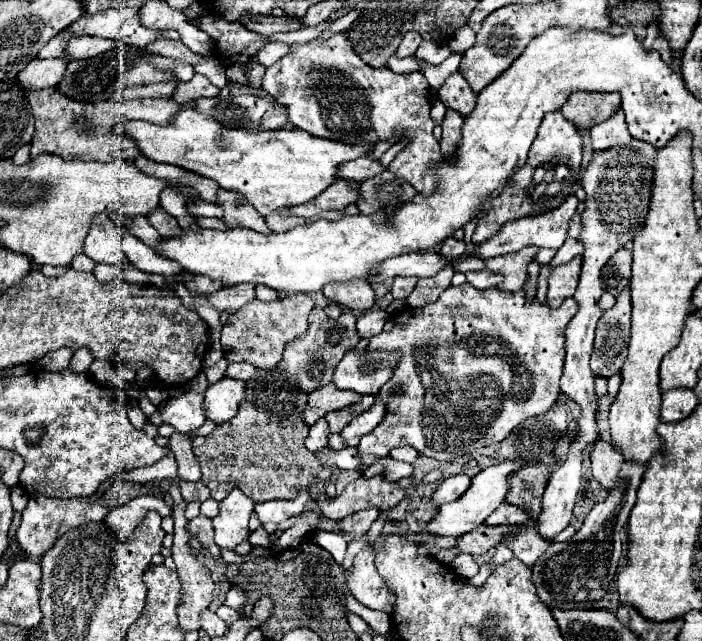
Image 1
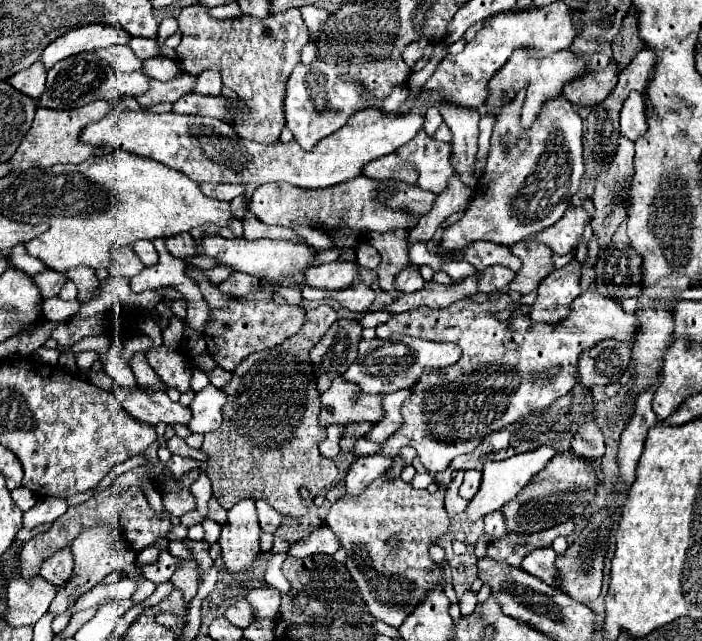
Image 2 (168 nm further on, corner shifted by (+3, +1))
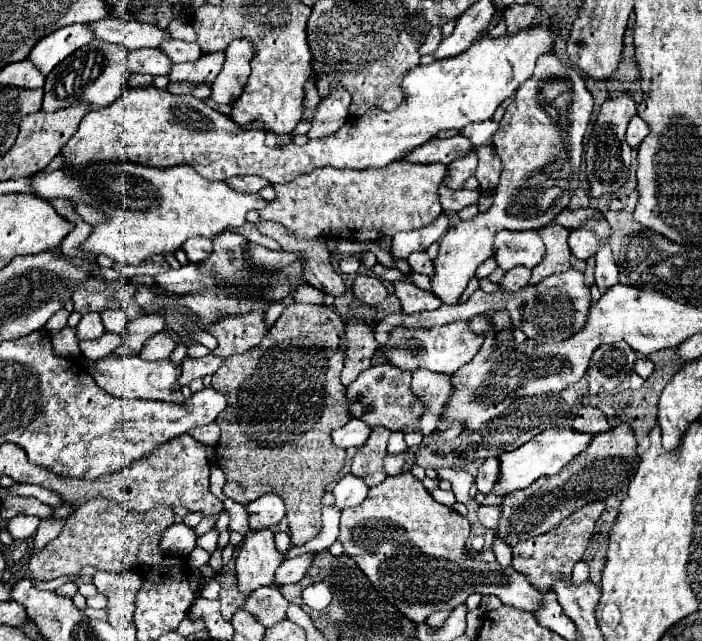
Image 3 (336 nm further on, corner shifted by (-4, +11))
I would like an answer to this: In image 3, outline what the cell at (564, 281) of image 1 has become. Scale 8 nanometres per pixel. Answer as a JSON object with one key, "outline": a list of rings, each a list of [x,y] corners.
{"outline":[[[568,269],[564,273],[552,275],[544,279],[538,285],[528,285],[526,289],[518,293],[484,293],[482,289],[476,289],[466,303],[458,305],[440,305],[434,311],[422,311],[414,315],[388,315],[384,321],[380,321],[374,329],[374,337],[380,347],[386,347],[388,335],[396,327],[406,327],[406,329],[432,329],[438,325],[448,325],[452,321],[460,319],[472,319],[488,309],[506,309],[510,311],[510,317],[514,321],[514,327],[524,331],[524,335],[532,341],[564,341],[572,337],[572,333],[578,333],[584,329],[586,319],[588,319],[588,309],[590,309],[590,289],[584,285],[584,275],[576,269]]]}

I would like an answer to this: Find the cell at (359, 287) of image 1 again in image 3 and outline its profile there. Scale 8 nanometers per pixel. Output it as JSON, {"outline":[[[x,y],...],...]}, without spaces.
{"outline":[[[358,275],[352,291],[358,301],[368,303],[368,305],[376,305],[376,303],[384,301],[388,295],[388,289],[384,287],[384,283],[380,279],[368,277],[368,275]]]}

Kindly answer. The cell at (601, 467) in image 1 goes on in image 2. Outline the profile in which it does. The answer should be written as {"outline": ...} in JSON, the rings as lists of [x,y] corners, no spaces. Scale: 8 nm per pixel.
{"outline":[[[591,421],[581,425],[571,439],[571,447],[579,457],[589,461],[599,461],[605,455],[605,441],[597,423]]]}

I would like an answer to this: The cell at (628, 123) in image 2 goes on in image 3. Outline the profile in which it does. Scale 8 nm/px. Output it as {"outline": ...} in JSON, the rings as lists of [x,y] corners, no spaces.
{"outline":[[[638,115],[632,117],[630,125],[628,125],[628,131],[626,131],[626,141],[632,149],[638,149],[638,145],[646,139],[646,135],[650,133],[650,127],[646,125],[646,121],[642,121]]]}

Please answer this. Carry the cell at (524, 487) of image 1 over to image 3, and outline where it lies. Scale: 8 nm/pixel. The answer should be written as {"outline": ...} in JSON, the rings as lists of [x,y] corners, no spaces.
{"outline":[[[620,423],[606,433],[594,435],[588,451],[566,465],[566,473],[562,471],[552,477],[540,477],[528,489],[508,493],[502,503],[502,515],[498,527],[494,529],[494,535],[506,545],[514,547],[518,541],[556,529],[556,525],[560,525],[560,521],[570,517],[576,509],[582,509],[586,503],[598,501],[598,495],[600,499],[606,499],[614,493],[620,493],[630,483],[638,461],[640,455],[636,453],[634,429],[628,423]]]}

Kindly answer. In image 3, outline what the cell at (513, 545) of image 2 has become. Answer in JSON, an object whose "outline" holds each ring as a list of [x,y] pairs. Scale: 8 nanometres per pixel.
{"outline":[[[602,501],[588,503],[582,509],[578,509],[576,513],[572,513],[568,519],[564,519],[550,533],[544,533],[544,535],[520,541],[516,545],[516,549],[512,549],[512,555],[514,555],[512,567],[516,571],[524,573],[528,577],[528,581],[532,581],[532,585],[536,589],[540,589],[540,591],[550,591],[552,585],[556,581],[560,581],[560,579],[562,581],[570,581],[572,569],[582,559],[582,555],[584,555],[584,551],[588,547],[588,541],[592,537],[594,525],[596,525],[598,517],[602,515],[602,511],[604,511],[604,503]]]}

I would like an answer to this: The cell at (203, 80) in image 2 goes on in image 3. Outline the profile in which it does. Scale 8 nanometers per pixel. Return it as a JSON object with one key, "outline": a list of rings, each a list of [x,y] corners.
{"outline":[[[236,39],[226,49],[224,69],[212,83],[212,101],[216,103],[234,103],[250,73],[250,61],[256,55],[256,47],[248,39]]]}

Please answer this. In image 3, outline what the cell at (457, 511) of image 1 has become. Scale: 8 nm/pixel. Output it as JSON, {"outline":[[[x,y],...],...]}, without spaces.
{"outline":[[[546,429],[546,431],[542,431],[540,435],[532,437],[528,443],[518,447],[516,451],[500,455],[502,475],[500,475],[498,485],[494,487],[494,493],[504,497],[516,489],[526,489],[528,485],[532,485],[536,479],[540,479],[544,475],[560,473],[560,469],[566,463],[570,463],[576,455],[580,455],[584,449],[588,449],[590,443],[592,443],[592,435],[576,433],[574,429]]]}

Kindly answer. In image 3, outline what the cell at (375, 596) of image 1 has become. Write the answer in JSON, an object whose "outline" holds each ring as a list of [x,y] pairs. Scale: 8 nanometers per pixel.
{"outline":[[[404,473],[372,487],[362,505],[342,511],[338,541],[376,591],[416,623],[426,621],[436,611],[456,609],[472,593],[496,595],[504,605],[536,613],[542,593],[514,567],[468,559],[468,535],[470,523],[466,517],[436,503],[422,481]]]}

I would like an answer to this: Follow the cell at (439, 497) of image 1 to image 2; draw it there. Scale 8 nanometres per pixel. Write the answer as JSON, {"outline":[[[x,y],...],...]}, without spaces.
{"outline":[[[467,471],[463,483],[461,483],[461,489],[459,489],[459,495],[463,499],[473,499],[473,495],[477,493],[479,489],[479,481],[481,481],[481,471]]]}

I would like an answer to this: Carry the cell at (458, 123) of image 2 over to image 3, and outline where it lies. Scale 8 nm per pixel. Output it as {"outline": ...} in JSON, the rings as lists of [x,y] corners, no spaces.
{"outline":[[[470,151],[466,157],[460,157],[460,159],[452,161],[448,165],[448,175],[442,183],[450,189],[464,189],[466,179],[476,173],[476,163],[478,163],[476,151]]]}

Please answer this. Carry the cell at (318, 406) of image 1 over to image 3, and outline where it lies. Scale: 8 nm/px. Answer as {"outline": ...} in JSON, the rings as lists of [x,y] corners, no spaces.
{"outline":[[[388,363],[374,365],[374,367],[366,369],[346,389],[346,397],[350,401],[352,417],[360,417],[370,427],[382,425],[390,431],[404,431],[406,427],[418,425],[418,421],[424,413],[424,403],[412,393],[410,381],[412,381],[412,375],[408,371],[402,371],[402,369],[388,365]]]}

